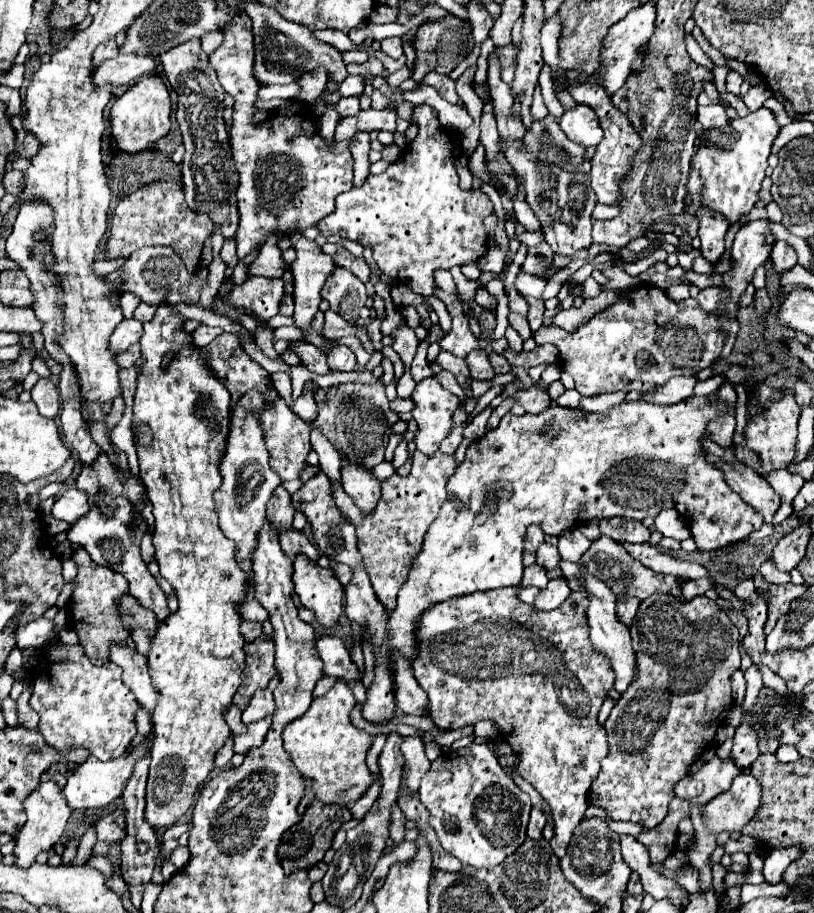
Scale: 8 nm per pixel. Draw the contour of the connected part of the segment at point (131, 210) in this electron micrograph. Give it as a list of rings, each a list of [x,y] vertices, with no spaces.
[[[157,180],[151,182],[131,196],[123,198],[115,208],[111,222],[111,236],[107,242],[107,258],[129,256],[133,250],[143,246],[171,246],[193,272],[199,264],[205,238],[213,232],[213,222],[205,214],[195,214],[183,196],[183,188],[177,182]]]

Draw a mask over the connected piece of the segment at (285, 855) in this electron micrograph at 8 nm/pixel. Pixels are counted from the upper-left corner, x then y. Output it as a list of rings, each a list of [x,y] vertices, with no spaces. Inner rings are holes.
[[[311,800],[311,804],[307,806],[307,810],[303,814],[303,820],[285,832],[281,848],[277,850],[285,872],[295,872],[295,870],[301,870],[301,868],[309,868],[309,866],[317,864],[319,860],[323,860],[325,852],[333,844],[335,832],[349,820],[351,820],[351,810],[347,806],[325,804],[321,800]]]

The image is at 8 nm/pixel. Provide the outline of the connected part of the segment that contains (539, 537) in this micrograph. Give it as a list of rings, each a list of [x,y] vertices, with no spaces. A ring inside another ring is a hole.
[[[533,524],[527,528],[527,544],[525,544],[525,556],[523,556],[523,564],[525,566],[533,566],[535,564],[535,552],[537,548],[545,542],[545,532],[541,530],[539,524]]]

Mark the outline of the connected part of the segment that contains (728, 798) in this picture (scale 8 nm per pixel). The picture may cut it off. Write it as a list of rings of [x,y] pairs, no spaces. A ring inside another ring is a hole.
[[[741,772],[733,780],[733,786],[729,792],[713,798],[705,806],[707,816],[707,828],[713,834],[719,834],[723,830],[741,830],[757,812],[761,804],[761,786],[755,776],[749,772]]]

